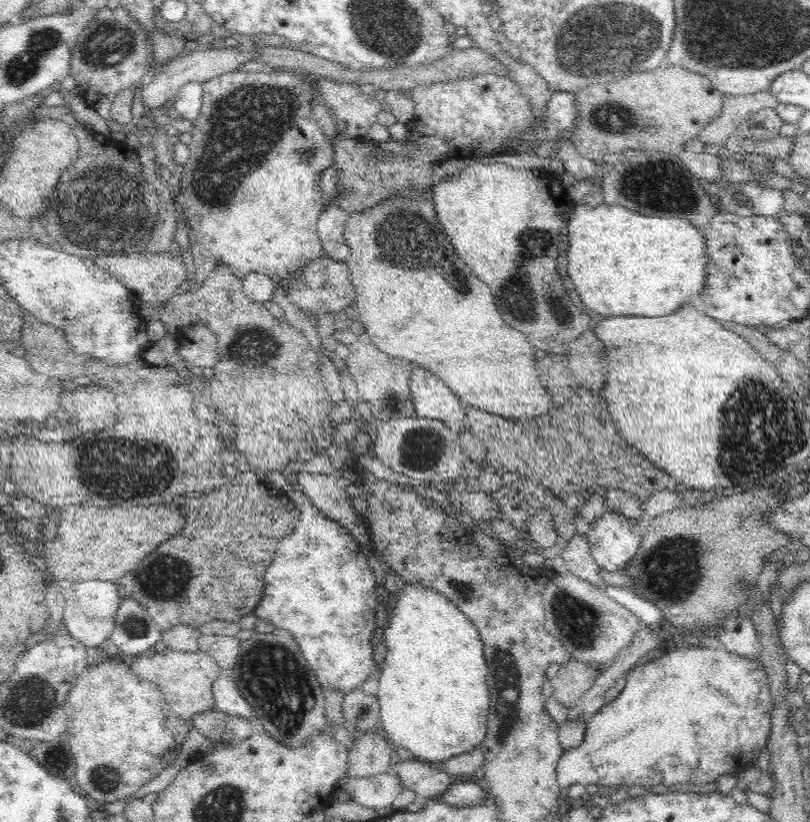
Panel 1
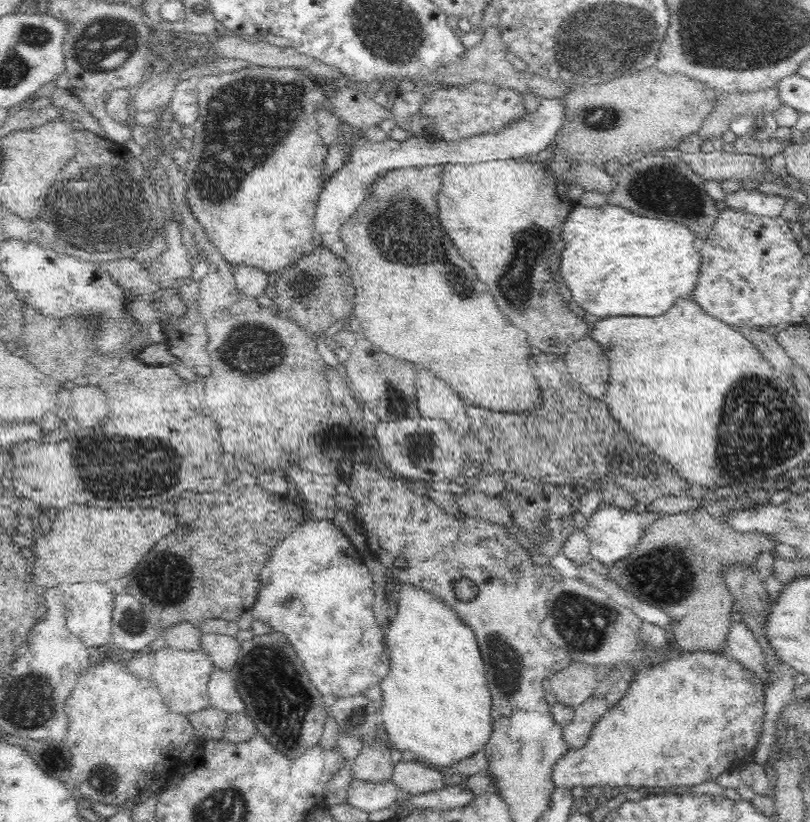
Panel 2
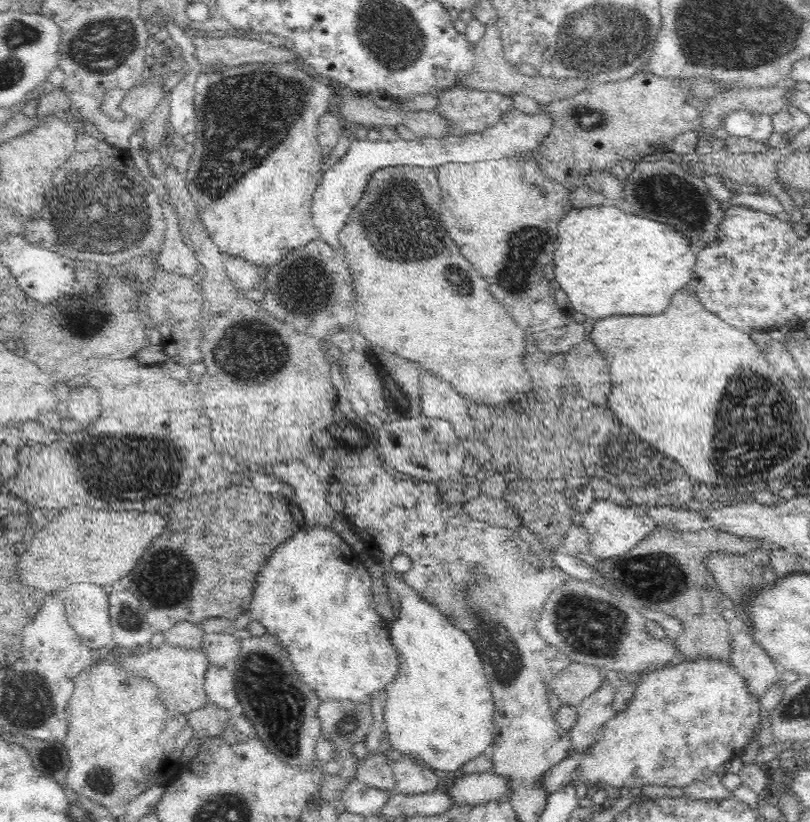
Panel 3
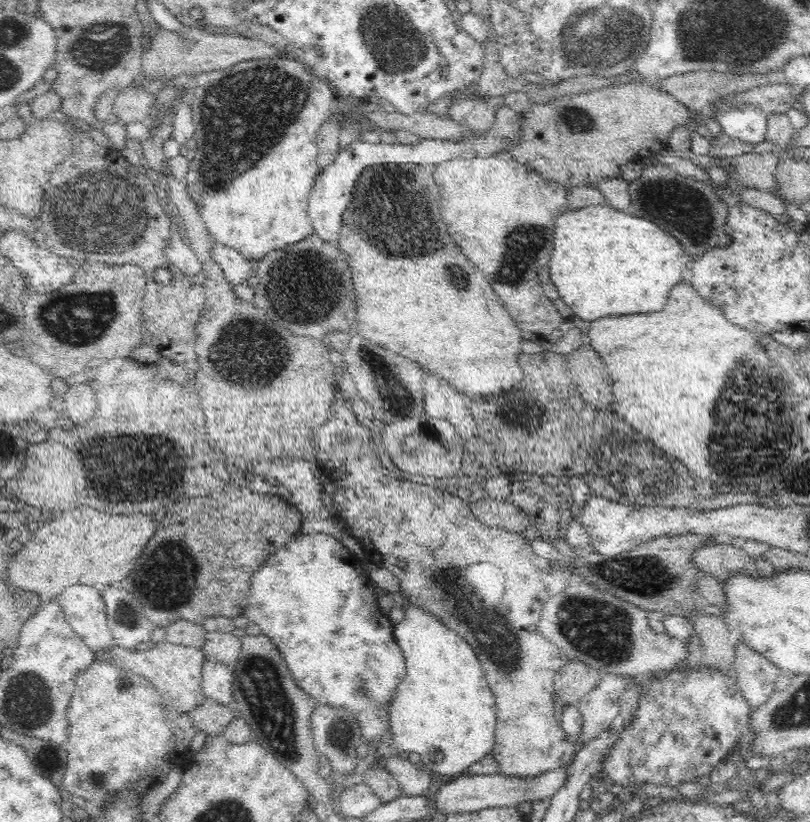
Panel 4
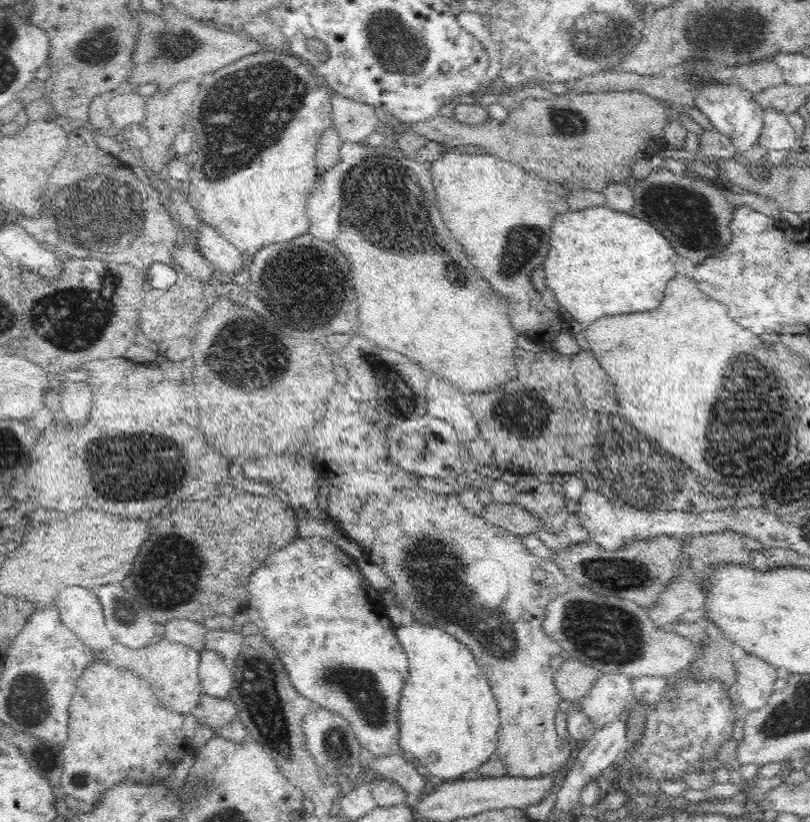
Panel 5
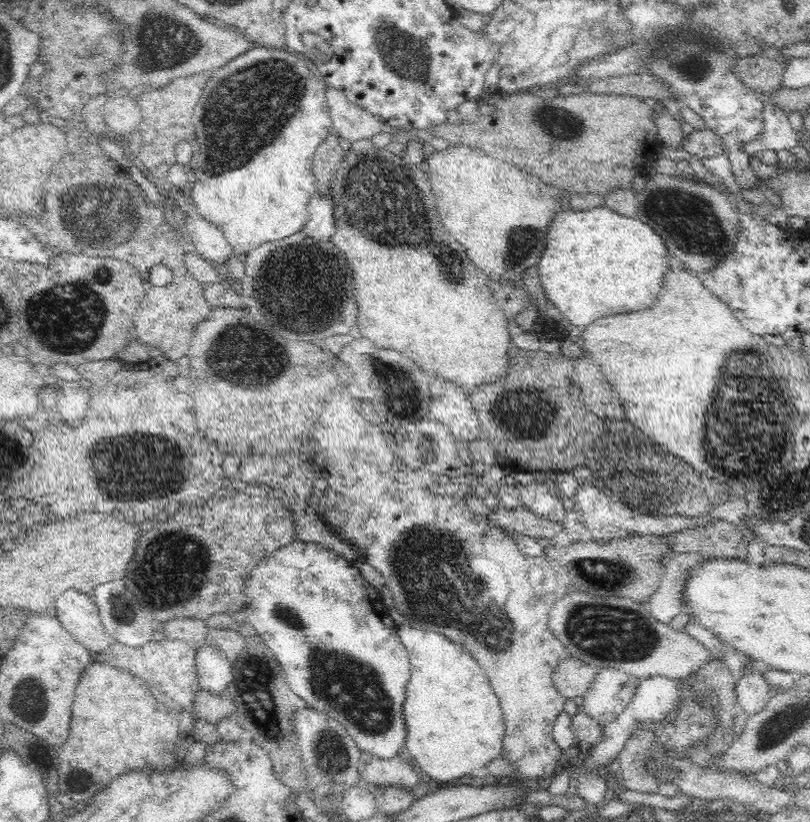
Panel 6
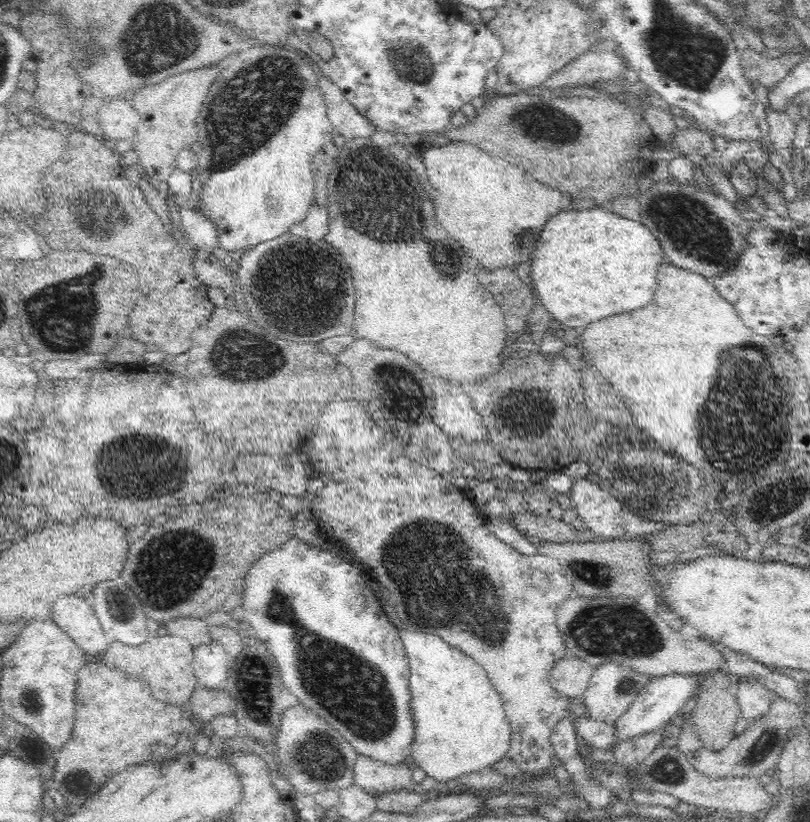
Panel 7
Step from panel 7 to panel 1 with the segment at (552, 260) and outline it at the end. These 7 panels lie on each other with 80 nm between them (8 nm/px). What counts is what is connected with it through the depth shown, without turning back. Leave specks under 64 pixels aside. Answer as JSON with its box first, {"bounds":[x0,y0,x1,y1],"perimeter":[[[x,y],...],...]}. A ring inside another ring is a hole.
{"bounds":[568,203,707,316],"perimeter":[[[584,203],[575,204],[570,210],[568,224],[568,266],[580,300],[586,309],[602,316],[666,316],[680,304],[701,296],[707,273],[707,248],[705,235],[691,222],[680,218],[654,218],[634,214],[620,205],[602,203],[596,208]]]}

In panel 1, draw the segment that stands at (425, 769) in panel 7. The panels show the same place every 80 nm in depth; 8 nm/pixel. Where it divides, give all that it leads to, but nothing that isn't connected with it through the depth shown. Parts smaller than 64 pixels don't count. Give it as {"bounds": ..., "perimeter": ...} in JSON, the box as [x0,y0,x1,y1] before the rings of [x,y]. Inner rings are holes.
{"bounds":[377,584,491,763],"perimeter":[[[405,584],[398,591],[396,606],[392,611],[383,639],[386,643],[387,653],[380,670],[377,699],[379,700],[382,733],[389,740],[390,745],[392,747],[406,748],[410,750],[412,758],[418,761],[428,760],[430,763],[446,762],[452,756],[470,752],[472,748],[478,747],[485,738],[491,698],[488,692],[486,674],[488,665],[486,660],[484,660],[484,643],[481,641],[479,630],[474,626],[474,623],[447,596],[445,597],[435,590],[426,588],[424,585]]]}

